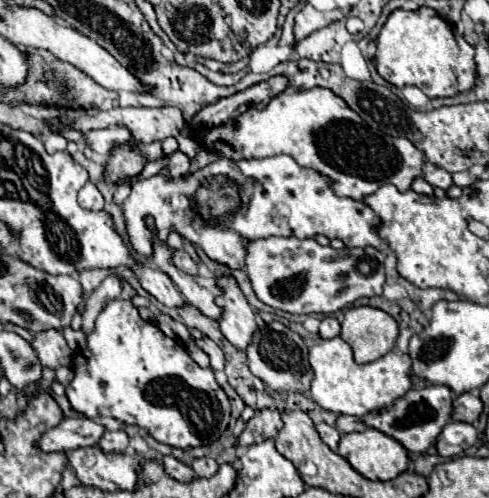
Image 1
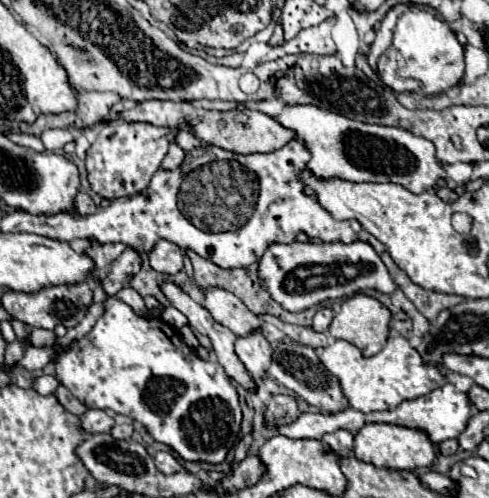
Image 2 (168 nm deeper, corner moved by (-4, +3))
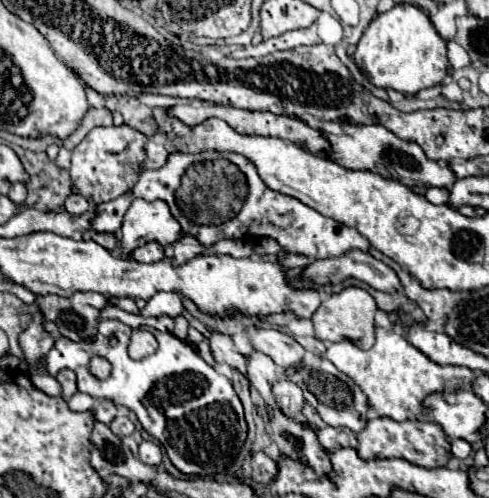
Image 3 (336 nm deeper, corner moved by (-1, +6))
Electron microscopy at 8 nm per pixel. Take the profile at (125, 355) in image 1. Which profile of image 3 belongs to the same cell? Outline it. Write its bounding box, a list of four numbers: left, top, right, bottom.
[45,320,247,474]

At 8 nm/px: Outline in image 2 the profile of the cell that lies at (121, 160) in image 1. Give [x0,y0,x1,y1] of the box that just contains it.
[86,123,176,199]

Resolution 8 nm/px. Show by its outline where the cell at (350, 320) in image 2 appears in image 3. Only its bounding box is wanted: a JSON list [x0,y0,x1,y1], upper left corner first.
[313,286,375,350]

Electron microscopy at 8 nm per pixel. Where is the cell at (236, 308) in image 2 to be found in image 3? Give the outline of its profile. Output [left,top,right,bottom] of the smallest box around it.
[247,328,305,368]

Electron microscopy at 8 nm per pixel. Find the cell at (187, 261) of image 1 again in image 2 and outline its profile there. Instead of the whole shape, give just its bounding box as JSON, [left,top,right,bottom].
[148,239,184,275]

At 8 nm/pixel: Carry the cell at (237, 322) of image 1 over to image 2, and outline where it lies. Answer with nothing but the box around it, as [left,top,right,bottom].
[236,333,272,379]

